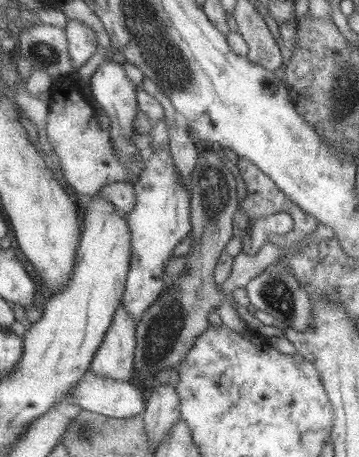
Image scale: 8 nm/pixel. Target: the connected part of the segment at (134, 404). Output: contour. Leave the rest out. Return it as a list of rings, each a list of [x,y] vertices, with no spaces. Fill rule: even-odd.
[[[88,371],[86,375],[70,391],[73,401],[81,409],[98,412],[110,417],[125,418],[144,413],[144,400],[148,398],[148,390],[140,390],[128,381],[116,379],[112,376],[101,376]]]

